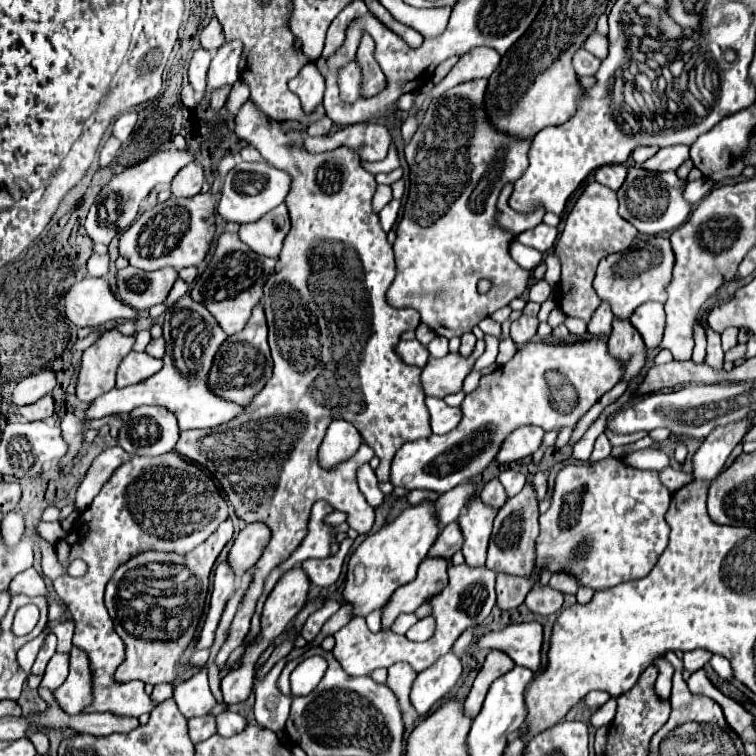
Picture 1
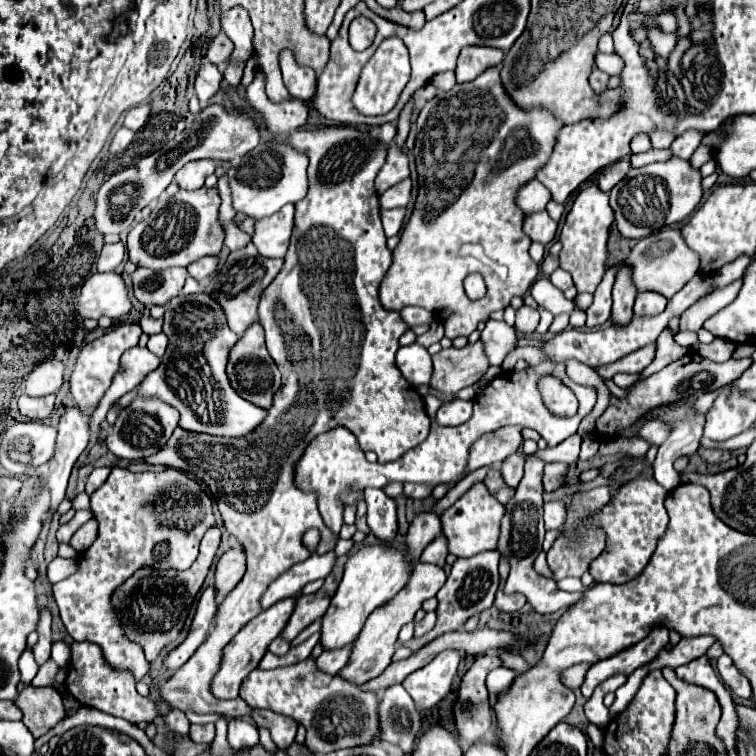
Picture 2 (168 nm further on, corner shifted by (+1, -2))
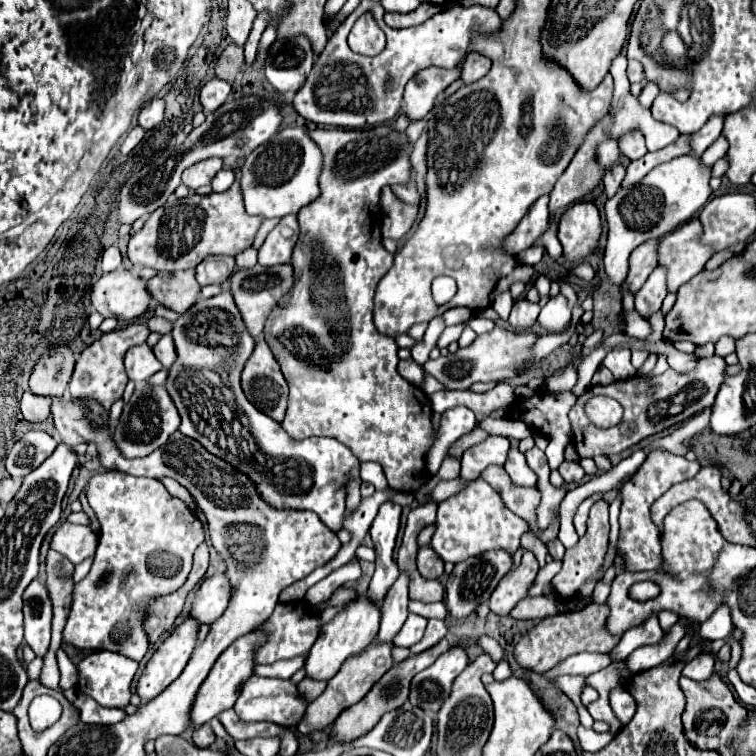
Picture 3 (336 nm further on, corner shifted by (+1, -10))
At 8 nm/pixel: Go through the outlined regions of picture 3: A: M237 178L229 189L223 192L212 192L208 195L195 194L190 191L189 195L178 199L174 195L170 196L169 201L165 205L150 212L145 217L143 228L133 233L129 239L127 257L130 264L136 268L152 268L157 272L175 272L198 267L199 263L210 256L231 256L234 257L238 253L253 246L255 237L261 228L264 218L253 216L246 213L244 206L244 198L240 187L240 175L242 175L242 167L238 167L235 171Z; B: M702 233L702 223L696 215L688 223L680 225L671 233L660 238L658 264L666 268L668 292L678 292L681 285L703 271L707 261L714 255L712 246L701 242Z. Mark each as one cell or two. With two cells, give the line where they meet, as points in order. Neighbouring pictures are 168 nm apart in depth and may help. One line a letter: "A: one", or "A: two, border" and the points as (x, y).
A: one
B: one

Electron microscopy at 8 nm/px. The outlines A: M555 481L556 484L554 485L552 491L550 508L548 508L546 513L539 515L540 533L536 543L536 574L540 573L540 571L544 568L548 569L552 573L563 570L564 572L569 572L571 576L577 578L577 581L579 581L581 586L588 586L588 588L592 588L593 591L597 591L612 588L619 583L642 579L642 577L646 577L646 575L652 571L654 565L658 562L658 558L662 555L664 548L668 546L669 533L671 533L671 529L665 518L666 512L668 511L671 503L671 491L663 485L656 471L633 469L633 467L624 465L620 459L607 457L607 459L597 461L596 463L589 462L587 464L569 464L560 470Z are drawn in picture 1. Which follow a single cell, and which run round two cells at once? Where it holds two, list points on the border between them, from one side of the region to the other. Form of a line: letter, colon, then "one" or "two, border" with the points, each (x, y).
A: one

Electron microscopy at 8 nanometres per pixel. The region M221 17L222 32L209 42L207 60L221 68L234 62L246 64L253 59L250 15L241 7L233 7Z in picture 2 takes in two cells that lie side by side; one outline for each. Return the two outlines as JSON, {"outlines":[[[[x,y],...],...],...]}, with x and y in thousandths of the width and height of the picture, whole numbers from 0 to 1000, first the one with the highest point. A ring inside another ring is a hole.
{"outlines":[[[[308,9],[292,22],[294,42],[300,45],[308,61],[299,86],[310,82],[325,85],[328,79],[335,78],[333,46],[336,45],[336,37],[331,28],[331,20],[319,9]]],[[[296,42],[280,50],[272,65],[272,77],[288,89],[298,89],[302,74],[307,69],[307,56]]]]}

